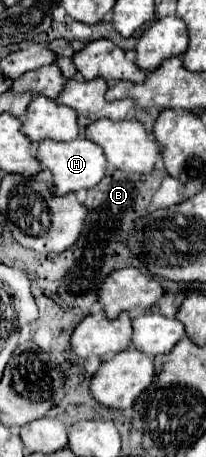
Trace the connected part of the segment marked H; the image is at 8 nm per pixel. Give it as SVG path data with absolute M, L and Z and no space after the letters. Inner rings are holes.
M77 137L77 139L69 141L69 143L45 139L45 141L39 143L39 147L35 151L35 157L45 169L49 169L53 173L55 195L65 195L65 193L79 191L79 189L91 189L105 175L107 159L103 155L103 149L97 143L93 143L93 141L85 139L85 137Z

